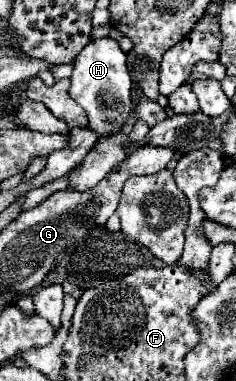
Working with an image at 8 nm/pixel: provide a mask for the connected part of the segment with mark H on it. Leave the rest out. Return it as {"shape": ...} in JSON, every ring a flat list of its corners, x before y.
{"shape":[[112,38,92,40,74,60,70,96,84,108,88,114,88,124,98,136,106,136,108,132,116,132,120,124,124,124,124,116,132,110,130,88,132,78,128,72,128,54,118,46]]}

